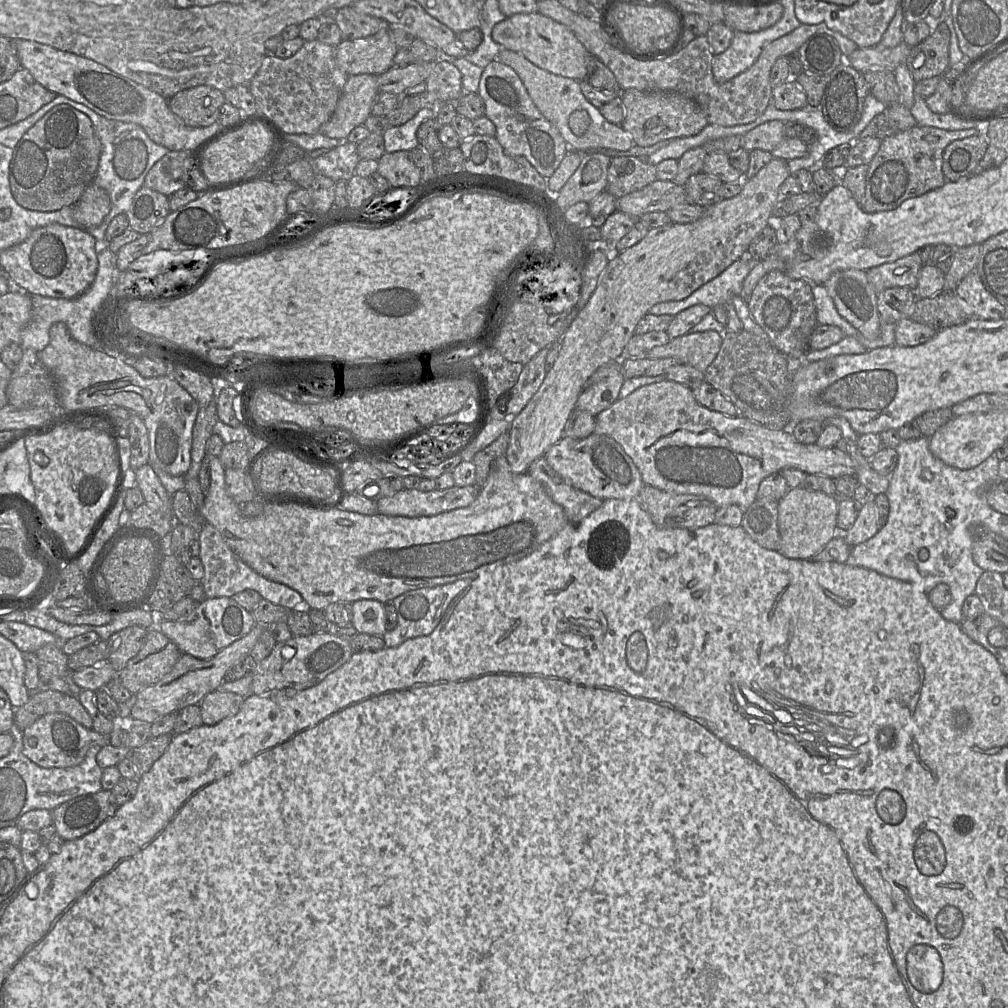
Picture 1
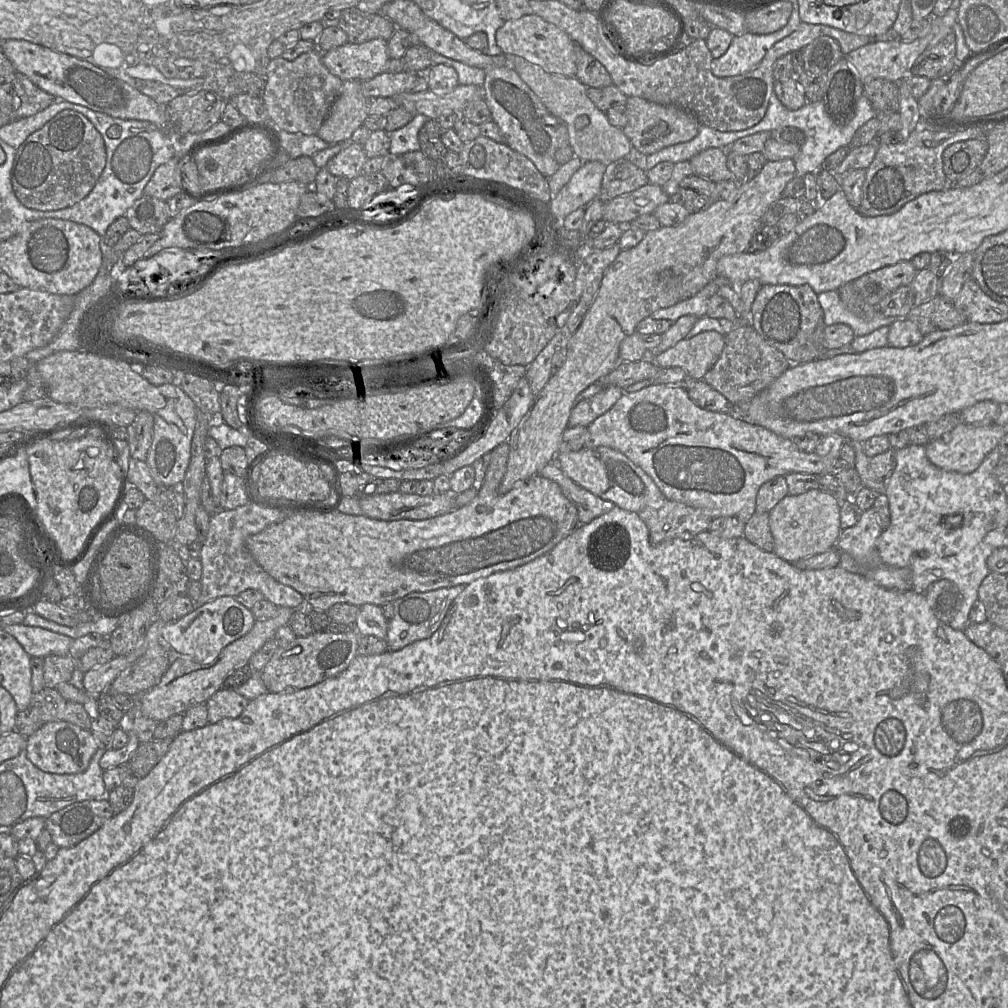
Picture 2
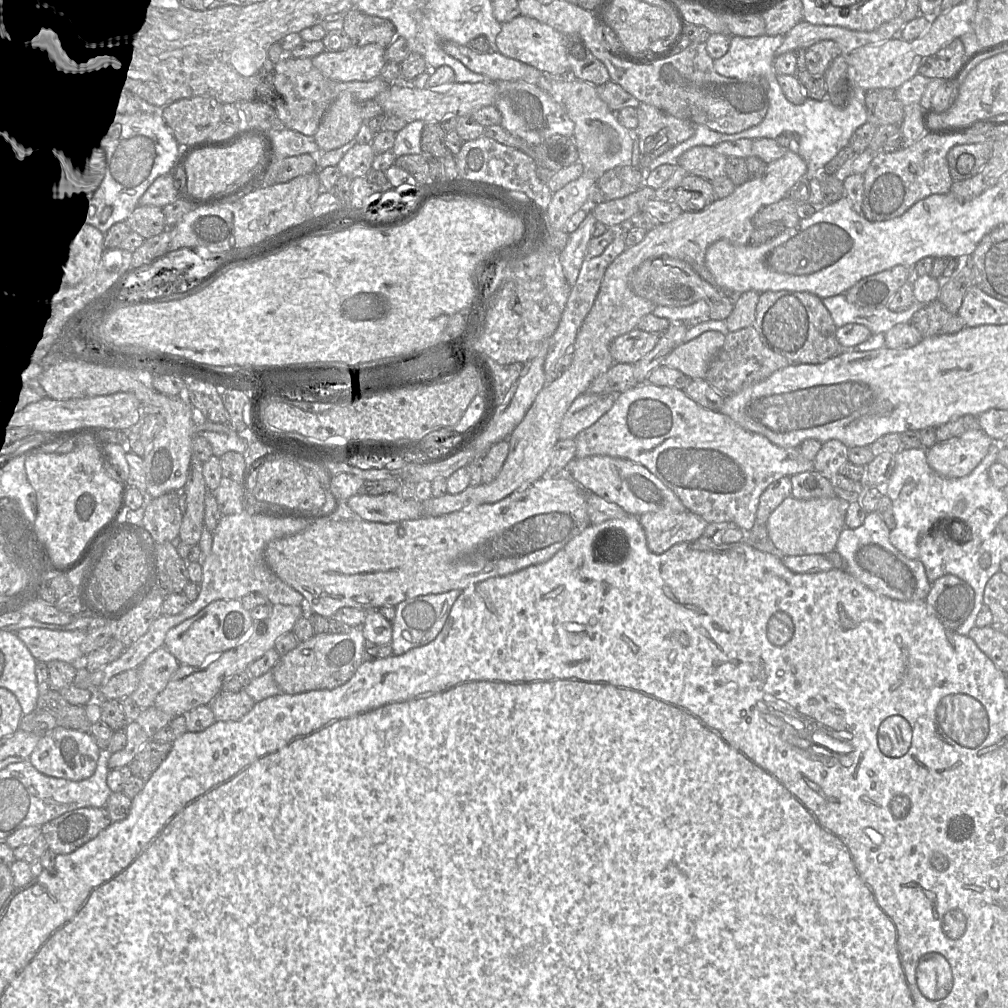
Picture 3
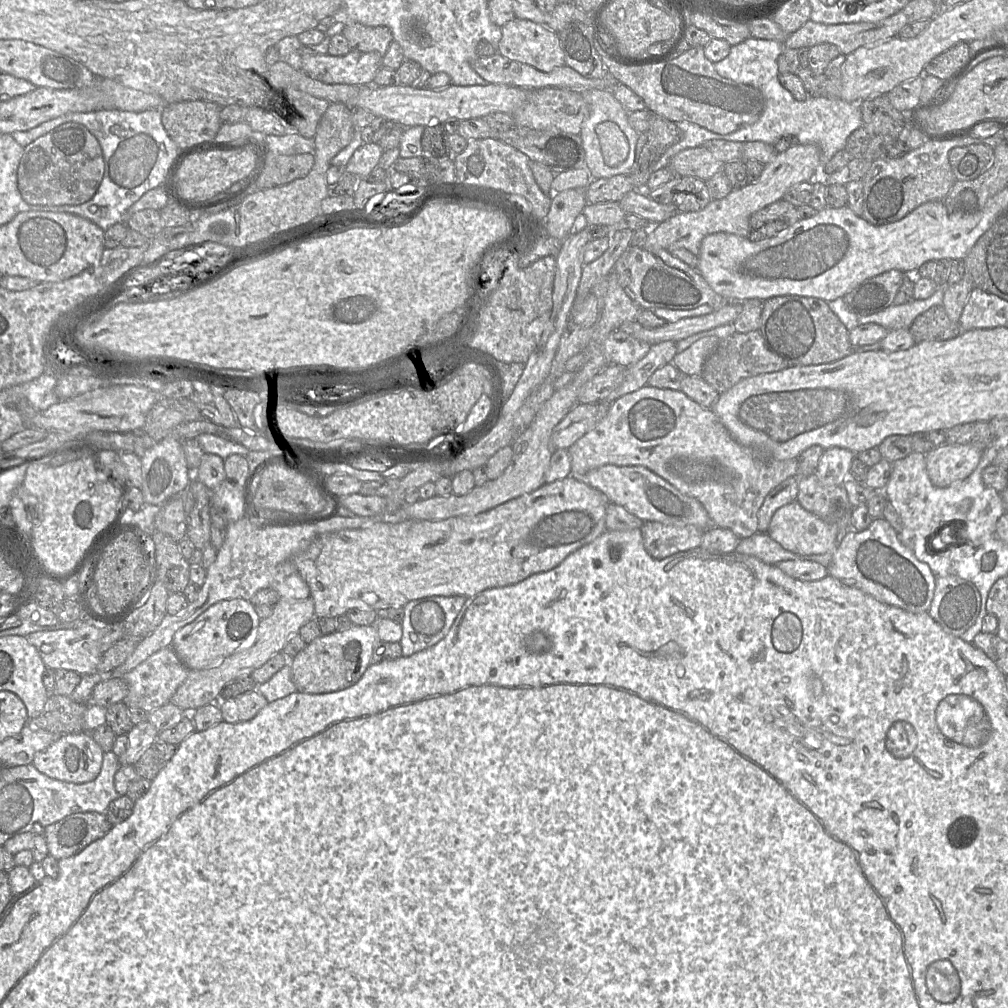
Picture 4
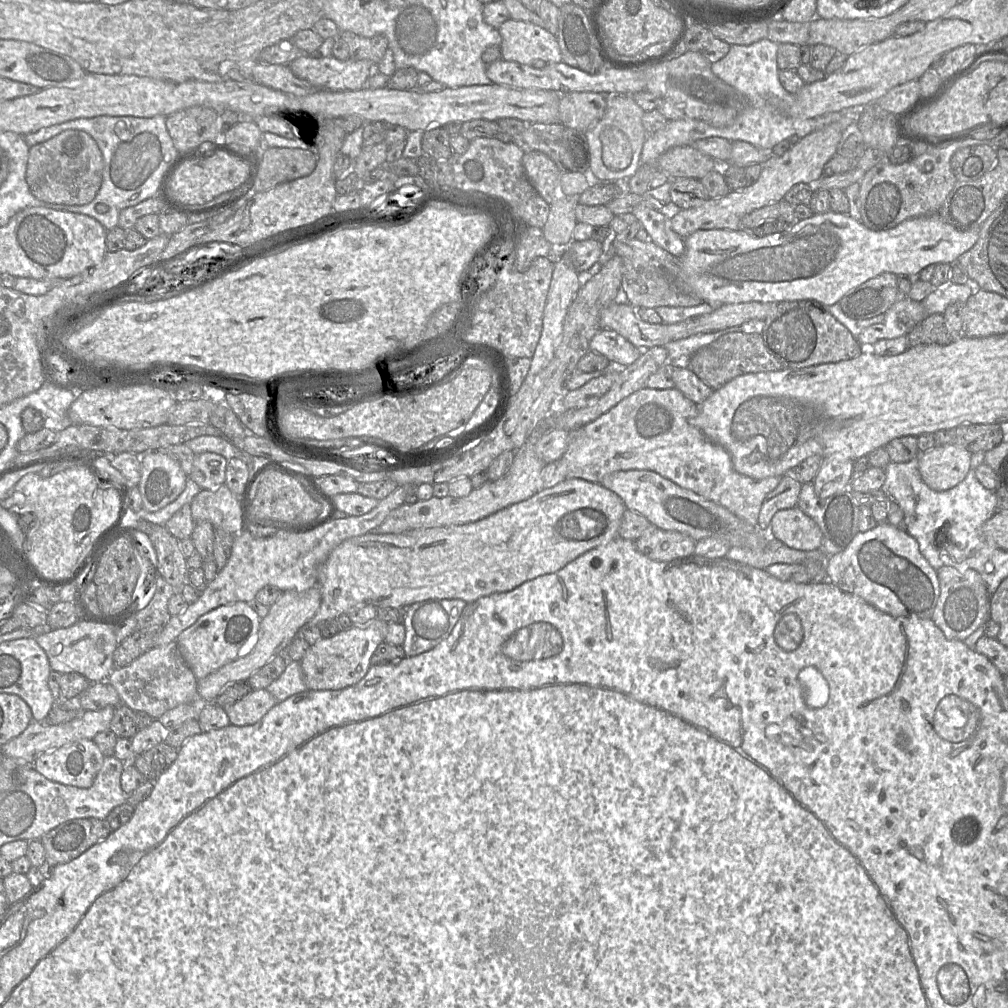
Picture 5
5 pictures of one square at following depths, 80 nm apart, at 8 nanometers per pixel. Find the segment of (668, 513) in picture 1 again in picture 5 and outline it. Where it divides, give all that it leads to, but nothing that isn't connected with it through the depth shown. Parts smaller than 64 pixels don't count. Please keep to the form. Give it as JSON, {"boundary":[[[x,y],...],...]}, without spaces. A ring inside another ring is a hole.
{"boundary":[[[650,525],[635,540],[635,546],[640,553],[652,560],[673,561],[693,555],[696,542],[683,533]]]}

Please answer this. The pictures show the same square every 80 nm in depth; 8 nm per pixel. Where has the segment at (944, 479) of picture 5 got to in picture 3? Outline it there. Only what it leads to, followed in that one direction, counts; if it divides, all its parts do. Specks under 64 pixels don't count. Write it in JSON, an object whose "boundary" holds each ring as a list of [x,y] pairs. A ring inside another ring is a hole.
{"boundary":[[[983,429],[970,430],[928,448],[927,462],[940,476],[965,477],[983,460],[994,442]]]}

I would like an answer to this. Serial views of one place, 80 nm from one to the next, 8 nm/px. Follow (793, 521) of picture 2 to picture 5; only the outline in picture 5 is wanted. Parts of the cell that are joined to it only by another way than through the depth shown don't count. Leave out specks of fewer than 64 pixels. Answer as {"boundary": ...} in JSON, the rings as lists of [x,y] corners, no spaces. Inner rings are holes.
{"boundary":[[[798,506],[777,511],[772,517],[768,535],[802,551],[818,549],[823,539],[816,522]]]}

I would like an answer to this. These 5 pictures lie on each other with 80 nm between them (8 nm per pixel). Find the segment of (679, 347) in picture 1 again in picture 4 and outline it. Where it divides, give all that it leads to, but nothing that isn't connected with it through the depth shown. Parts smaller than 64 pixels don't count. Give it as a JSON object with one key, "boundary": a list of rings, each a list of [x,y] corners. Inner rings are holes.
{"boundary":[[[714,336],[703,337],[682,352],[676,353],[672,363],[684,375],[701,375],[704,362],[718,347],[720,339]]]}

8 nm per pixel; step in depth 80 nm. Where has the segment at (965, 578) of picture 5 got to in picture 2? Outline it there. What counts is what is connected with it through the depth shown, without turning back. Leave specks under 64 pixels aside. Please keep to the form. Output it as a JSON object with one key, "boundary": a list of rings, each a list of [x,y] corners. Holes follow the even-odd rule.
{"boundary":[[[946,579],[931,584],[924,594],[931,610],[945,624],[953,620],[963,602],[958,587]]]}

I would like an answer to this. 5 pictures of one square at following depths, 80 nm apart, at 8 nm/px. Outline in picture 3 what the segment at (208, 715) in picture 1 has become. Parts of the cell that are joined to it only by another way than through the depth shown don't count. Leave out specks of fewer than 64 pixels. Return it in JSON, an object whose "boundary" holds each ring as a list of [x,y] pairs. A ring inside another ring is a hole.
{"boundary":[[[245,692],[219,693],[210,704],[216,721],[237,721],[248,714],[255,701]]]}

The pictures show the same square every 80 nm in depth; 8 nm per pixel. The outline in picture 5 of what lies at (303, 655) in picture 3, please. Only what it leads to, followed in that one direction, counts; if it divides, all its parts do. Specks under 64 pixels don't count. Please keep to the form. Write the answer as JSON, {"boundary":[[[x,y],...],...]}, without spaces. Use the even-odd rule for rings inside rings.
{"boundary":[[[376,618],[365,626],[353,626],[330,638],[321,638],[309,647],[300,661],[306,690],[341,690],[358,683],[371,667],[371,658],[378,645],[384,642],[388,623]]]}

